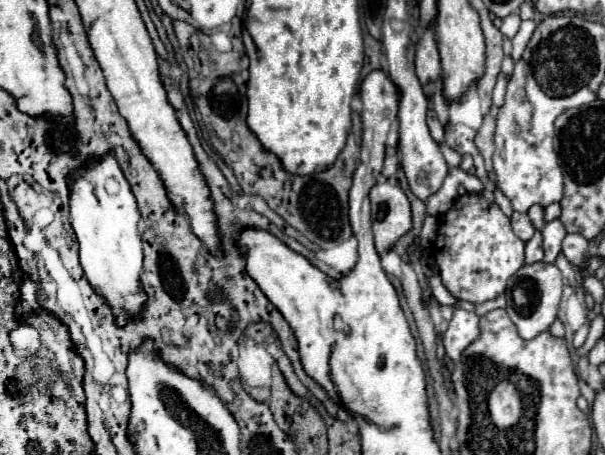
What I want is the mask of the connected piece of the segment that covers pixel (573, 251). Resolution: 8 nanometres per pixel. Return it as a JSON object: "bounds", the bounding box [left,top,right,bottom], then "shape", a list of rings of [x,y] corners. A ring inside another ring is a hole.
{"bounds":[563,233,589,265],"shape":[[[569,233],[563,239],[563,255],[573,263],[573,265],[581,265],[585,259],[585,253],[589,249],[589,241],[583,235],[577,233]]]}

